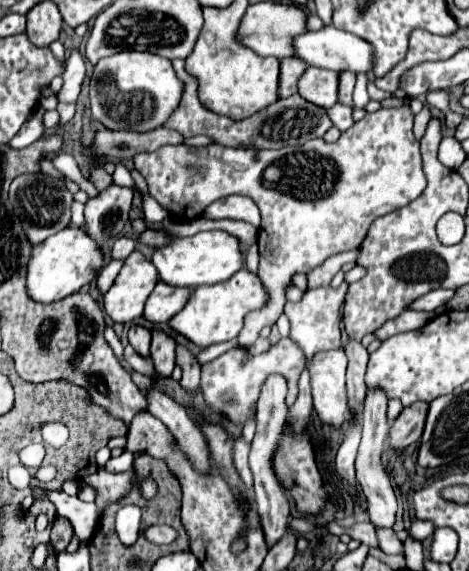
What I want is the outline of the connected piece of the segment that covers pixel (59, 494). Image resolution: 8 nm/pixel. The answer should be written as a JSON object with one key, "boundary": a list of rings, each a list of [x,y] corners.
{"boundary":[[[35,488],[27,498],[31,500],[32,505],[36,499],[45,497],[57,506],[59,516],[65,516],[71,520],[73,530],[81,542],[87,540],[89,534],[95,532],[98,520],[98,509],[95,502],[83,502],[77,496],[63,494],[63,491],[47,491],[40,488]]]}

